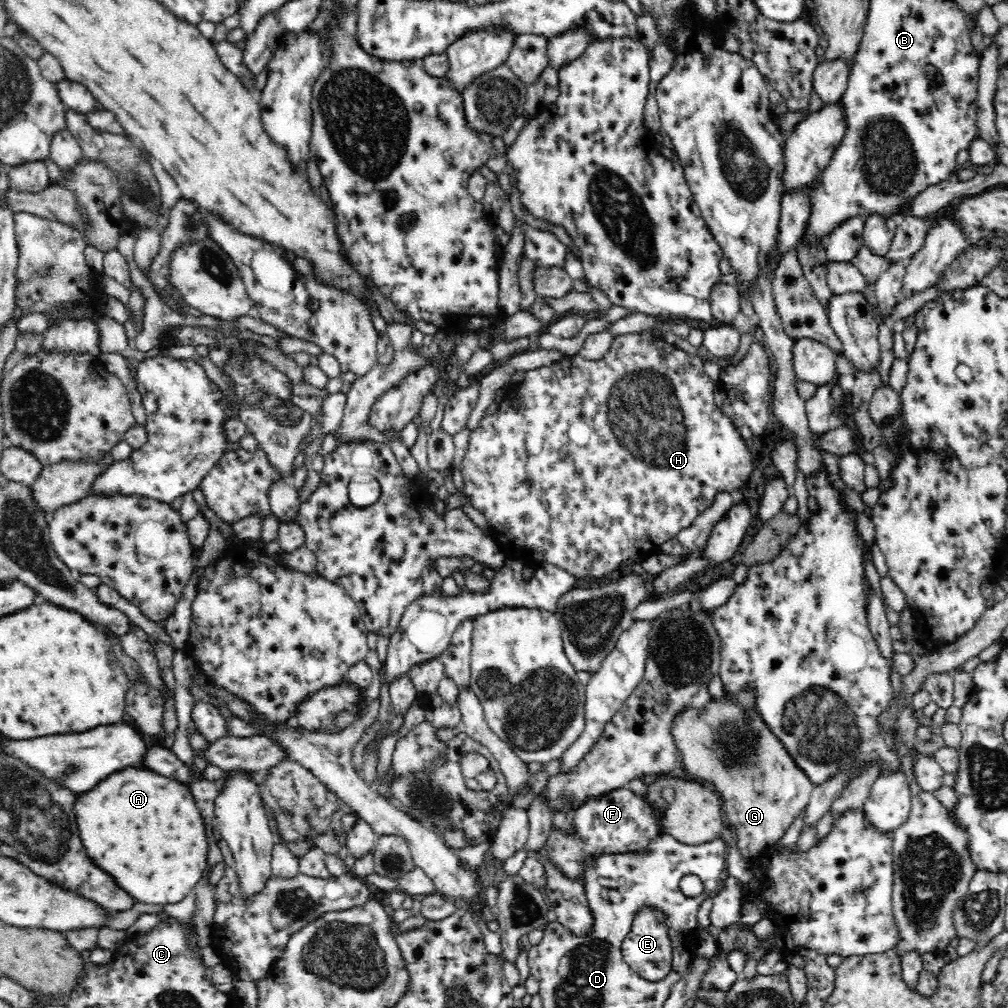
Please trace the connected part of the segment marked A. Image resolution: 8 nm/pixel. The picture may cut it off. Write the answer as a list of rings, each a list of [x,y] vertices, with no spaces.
[[[128,767],[74,802],[86,856],[144,904],[176,904],[201,880],[207,865],[206,829],[191,789],[148,769]]]

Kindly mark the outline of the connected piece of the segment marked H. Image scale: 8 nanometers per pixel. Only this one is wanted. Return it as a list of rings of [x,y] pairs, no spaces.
[[[651,332],[622,334],[614,338],[602,360],[588,360],[576,353],[552,366],[528,370],[522,381],[513,384],[507,403],[500,406],[494,414],[482,417],[479,425],[471,431],[468,448],[460,465],[460,474],[464,480],[463,493],[469,504],[485,516],[490,528],[490,538],[498,544],[508,561],[518,561],[520,565],[529,567],[547,563],[579,578],[599,578],[617,571],[629,559],[637,562],[646,560],[660,552],[664,542],[695,524],[696,517],[714,502],[716,495],[721,492],[736,494],[754,469],[748,443],[729,418],[716,408],[713,390],[714,381],[704,373],[703,360],[698,355],[690,355],[680,347],[655,337]]]

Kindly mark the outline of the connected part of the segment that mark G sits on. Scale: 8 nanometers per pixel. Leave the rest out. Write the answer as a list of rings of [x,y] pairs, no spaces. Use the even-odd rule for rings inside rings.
[[[728,695],[718,702],[710,700],[701,711],[693,707],[686,708],[686,712],[676,718],[672,733],[676,737],[685,772],[693,778],[712,783],[724,799],[726,820],[734,829],[737,848],[744,860],[753,860],[768,846],[775,845],[792,826],[792,822],[804,814],[814,784],[789,758],[788,752],[765,726],[755,707],[741,708]]]

